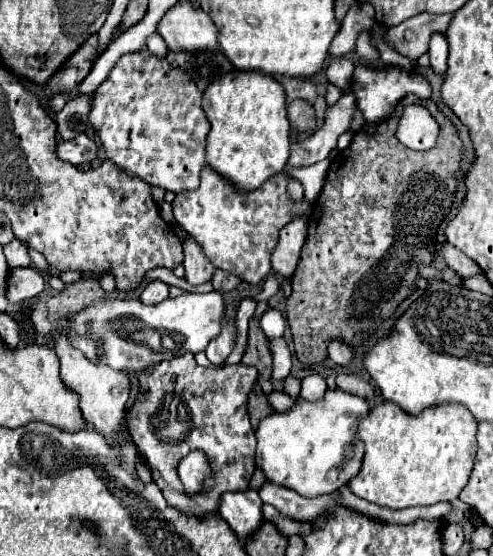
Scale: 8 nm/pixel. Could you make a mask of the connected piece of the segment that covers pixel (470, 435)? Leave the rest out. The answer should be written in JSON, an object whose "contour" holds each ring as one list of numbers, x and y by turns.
{"contour":[[383,401,359,423,365,457,359,475,349,481,349,487,355,495,389,509,453,501,467,485,473,469,475,435,477,421,463,405,435,405,419,415,409,415,399,405]]}

